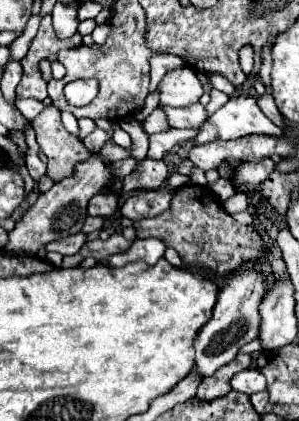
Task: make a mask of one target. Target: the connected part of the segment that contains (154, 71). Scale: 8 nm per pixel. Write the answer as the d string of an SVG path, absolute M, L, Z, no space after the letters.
M158 54L150 58L150 93L154 92L161 79L169 71L178 69L181 67L186 67L185 61L175 55L171 54Z

